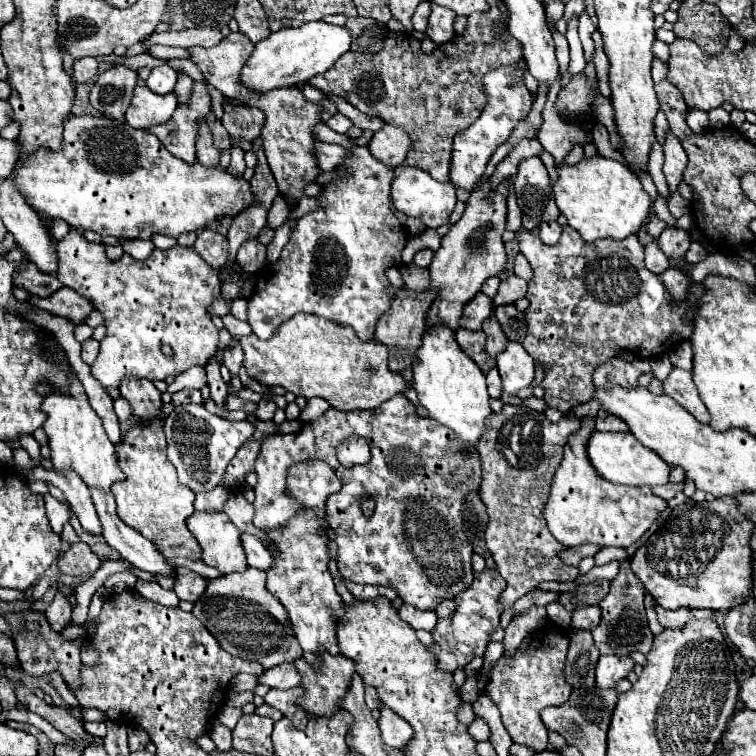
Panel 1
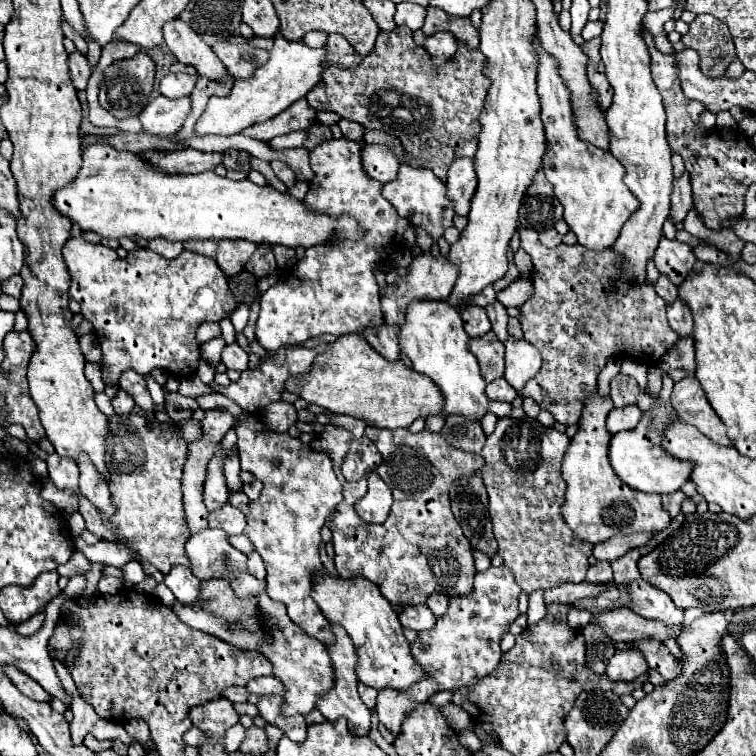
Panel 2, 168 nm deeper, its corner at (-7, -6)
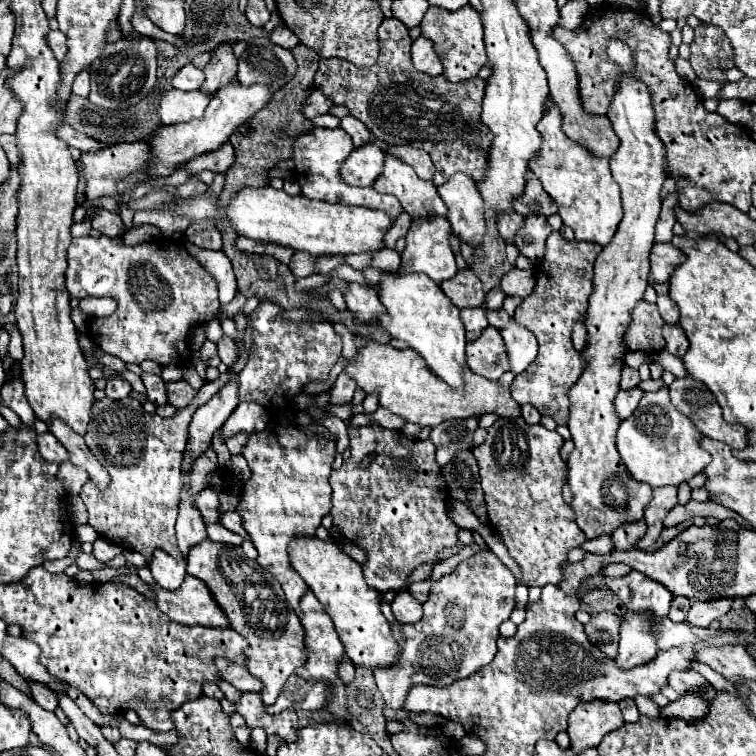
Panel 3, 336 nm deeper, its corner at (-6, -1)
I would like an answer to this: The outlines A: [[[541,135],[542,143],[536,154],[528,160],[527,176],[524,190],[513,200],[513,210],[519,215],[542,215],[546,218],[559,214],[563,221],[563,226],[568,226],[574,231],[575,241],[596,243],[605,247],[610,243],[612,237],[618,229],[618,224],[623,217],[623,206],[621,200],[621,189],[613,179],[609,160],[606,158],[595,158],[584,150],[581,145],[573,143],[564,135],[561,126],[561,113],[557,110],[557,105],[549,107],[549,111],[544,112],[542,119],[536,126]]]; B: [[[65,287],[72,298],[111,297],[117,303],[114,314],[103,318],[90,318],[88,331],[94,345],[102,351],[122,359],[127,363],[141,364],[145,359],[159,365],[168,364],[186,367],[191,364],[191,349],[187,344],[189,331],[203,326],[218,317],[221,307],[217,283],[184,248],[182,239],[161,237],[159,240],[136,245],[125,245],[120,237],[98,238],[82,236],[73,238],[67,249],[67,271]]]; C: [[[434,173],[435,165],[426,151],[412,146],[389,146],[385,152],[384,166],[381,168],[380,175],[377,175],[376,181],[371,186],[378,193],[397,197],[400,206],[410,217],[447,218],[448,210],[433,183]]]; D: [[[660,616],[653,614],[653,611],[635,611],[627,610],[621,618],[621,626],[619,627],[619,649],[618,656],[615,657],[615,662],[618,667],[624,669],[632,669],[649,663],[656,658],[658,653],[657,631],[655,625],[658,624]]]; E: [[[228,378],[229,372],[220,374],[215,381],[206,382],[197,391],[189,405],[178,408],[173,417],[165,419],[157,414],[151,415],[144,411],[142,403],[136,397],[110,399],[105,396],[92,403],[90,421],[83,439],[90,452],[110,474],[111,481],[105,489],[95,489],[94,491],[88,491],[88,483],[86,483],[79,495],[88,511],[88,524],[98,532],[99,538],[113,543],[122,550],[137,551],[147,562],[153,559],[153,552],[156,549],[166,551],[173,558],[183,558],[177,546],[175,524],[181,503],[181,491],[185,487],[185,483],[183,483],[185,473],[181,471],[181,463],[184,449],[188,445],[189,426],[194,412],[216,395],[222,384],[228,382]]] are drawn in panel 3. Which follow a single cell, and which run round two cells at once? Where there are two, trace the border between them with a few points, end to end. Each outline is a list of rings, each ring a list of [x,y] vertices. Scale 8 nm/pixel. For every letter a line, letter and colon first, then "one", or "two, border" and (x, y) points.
A: two, border (529, 172), (538, 179), (543, 190), (557, 206), (557, 213)
B: one
C: two, border (386, 152), (406, 161), (422, 178), (432, 182)
D: one
E: one

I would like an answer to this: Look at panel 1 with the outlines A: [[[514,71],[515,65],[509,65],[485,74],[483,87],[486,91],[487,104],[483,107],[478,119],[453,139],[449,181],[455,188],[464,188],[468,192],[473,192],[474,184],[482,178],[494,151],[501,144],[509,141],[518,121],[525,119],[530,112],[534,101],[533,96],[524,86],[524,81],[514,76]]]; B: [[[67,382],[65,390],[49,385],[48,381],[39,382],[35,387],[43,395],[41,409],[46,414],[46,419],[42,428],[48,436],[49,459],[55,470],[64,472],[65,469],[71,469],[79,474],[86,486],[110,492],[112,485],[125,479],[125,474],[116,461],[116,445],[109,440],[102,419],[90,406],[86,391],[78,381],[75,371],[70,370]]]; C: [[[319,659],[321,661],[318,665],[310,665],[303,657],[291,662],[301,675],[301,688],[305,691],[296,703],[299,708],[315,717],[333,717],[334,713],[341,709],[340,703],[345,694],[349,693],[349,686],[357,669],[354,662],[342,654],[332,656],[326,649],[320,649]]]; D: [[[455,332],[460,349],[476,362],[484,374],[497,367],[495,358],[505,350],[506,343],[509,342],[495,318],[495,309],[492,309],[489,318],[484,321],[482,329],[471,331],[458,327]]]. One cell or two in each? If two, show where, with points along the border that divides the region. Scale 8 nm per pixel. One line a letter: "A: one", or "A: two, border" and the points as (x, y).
A: one
B: one
C: one
D: two, border (482, 329), (486, 337), (486, 352), (494, 359)

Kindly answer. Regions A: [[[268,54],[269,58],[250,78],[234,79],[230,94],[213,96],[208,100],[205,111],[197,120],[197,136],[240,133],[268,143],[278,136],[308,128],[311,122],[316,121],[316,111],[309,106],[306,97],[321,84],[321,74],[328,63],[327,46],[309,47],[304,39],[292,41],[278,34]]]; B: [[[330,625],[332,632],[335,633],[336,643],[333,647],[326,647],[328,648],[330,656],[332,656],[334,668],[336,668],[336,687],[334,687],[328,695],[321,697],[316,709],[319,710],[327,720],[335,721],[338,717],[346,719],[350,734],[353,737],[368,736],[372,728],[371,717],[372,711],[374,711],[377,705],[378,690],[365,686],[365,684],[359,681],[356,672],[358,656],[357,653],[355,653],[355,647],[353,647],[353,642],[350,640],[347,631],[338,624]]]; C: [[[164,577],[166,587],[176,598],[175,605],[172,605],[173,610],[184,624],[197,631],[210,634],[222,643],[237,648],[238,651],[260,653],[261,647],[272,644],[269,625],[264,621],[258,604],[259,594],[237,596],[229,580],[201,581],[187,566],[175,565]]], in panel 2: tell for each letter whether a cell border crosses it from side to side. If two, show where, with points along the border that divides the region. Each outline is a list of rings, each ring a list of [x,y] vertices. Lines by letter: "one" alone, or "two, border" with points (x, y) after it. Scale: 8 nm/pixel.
A: two, border (305, 99), (299, 98), (268, 119), (253, 123), (239, 132)
B: two, border (359, 681), (357, 684), (358, 695), (372, 710)
C: two, border (202, 581), (200, 583), (200, 593), (194, 603), (185, 605), (176, 601)

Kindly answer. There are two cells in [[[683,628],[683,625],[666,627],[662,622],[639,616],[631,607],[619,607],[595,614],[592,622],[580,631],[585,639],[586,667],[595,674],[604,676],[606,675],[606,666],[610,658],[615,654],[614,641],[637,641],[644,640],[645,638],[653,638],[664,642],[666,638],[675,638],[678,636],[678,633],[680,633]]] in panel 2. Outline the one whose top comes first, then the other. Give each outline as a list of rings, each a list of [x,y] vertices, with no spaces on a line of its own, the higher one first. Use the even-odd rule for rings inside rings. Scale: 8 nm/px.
[[[619,607],[594,615],[594,623],[613,641],[637,641],[653,638],[664,642],[666,638],[676,637],[683,625],[666,627],[656,620],[639,616],[631,607]]]
[[[593,620],[580,632],[585,639],[586,667],[599,676],[606,675],[606,666],[615,654],[614,641],[606,636]]]

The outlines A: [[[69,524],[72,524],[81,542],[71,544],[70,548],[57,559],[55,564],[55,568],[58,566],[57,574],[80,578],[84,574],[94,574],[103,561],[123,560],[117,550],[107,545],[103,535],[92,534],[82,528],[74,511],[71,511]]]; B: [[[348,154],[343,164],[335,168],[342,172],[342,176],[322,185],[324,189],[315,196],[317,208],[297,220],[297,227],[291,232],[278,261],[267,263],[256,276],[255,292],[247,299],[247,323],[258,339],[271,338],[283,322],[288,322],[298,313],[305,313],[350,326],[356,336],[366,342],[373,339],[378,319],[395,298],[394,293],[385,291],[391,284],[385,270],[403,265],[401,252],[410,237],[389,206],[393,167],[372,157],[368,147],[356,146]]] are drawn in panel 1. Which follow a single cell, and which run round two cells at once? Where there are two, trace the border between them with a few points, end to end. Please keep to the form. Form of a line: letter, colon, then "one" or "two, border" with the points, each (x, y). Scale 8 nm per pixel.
A: two, border (81, 541), (92, 550), (103, 560)
B: one

